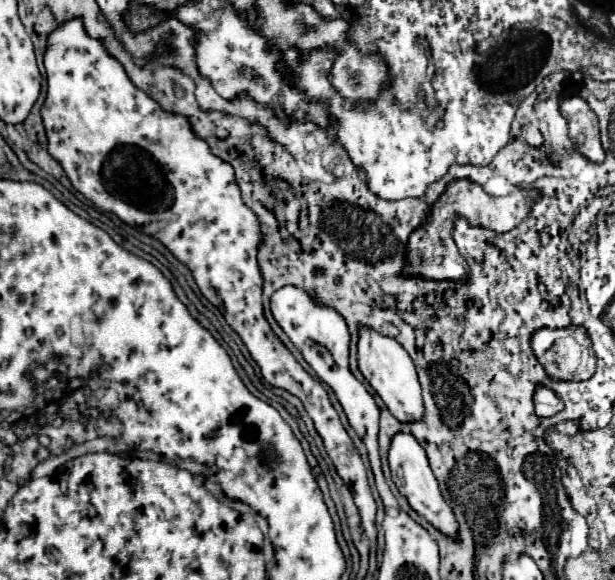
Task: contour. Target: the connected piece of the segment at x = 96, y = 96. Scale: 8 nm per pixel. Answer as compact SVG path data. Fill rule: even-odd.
M71 18L59 24L49 34L47 50L45 50L45 70L47 70L49 90L41 108L41 118L47 130L49 154L63 166L73 188L79 190L85 198L89 198L97 208L105 212L113 212L123 222L131 226L141 226L145 228L147 234L161 240L171 250L171 254L191 270L201 294L207 296L207 300L213 302L223 312L229 326L247 344L251 356L261 366L263 378L271 386L289 390L303 402L307 414L313 418L315 428L325 442L325 450L329 458L333 460L337 474L353 492L355 504L361 514L361 524L371 542L371 550L375 550L377 546L375 500L367 482L367 470L363 466L363 460L353 440L345 432L339 420L339 414L331 406L327 390L321 386L321 382L313 380L303 370L303 366L295 360L295 356L275 336L275 332L271 330L263 314L263 300L261 300L263 276L257 264L257 250L259 250L259 244L263 242L261 222L257 214L249 206L245 206L237 180L235 180L233 166L217 158L209 150L207 142L193 132L187 116L161 110L157 100L153 100L149 94L139 90L127 76L121 62L113 58L97 38L91 38L87 34L81 18ZM113 150L115 150L115 164L113 162L109 164Z

